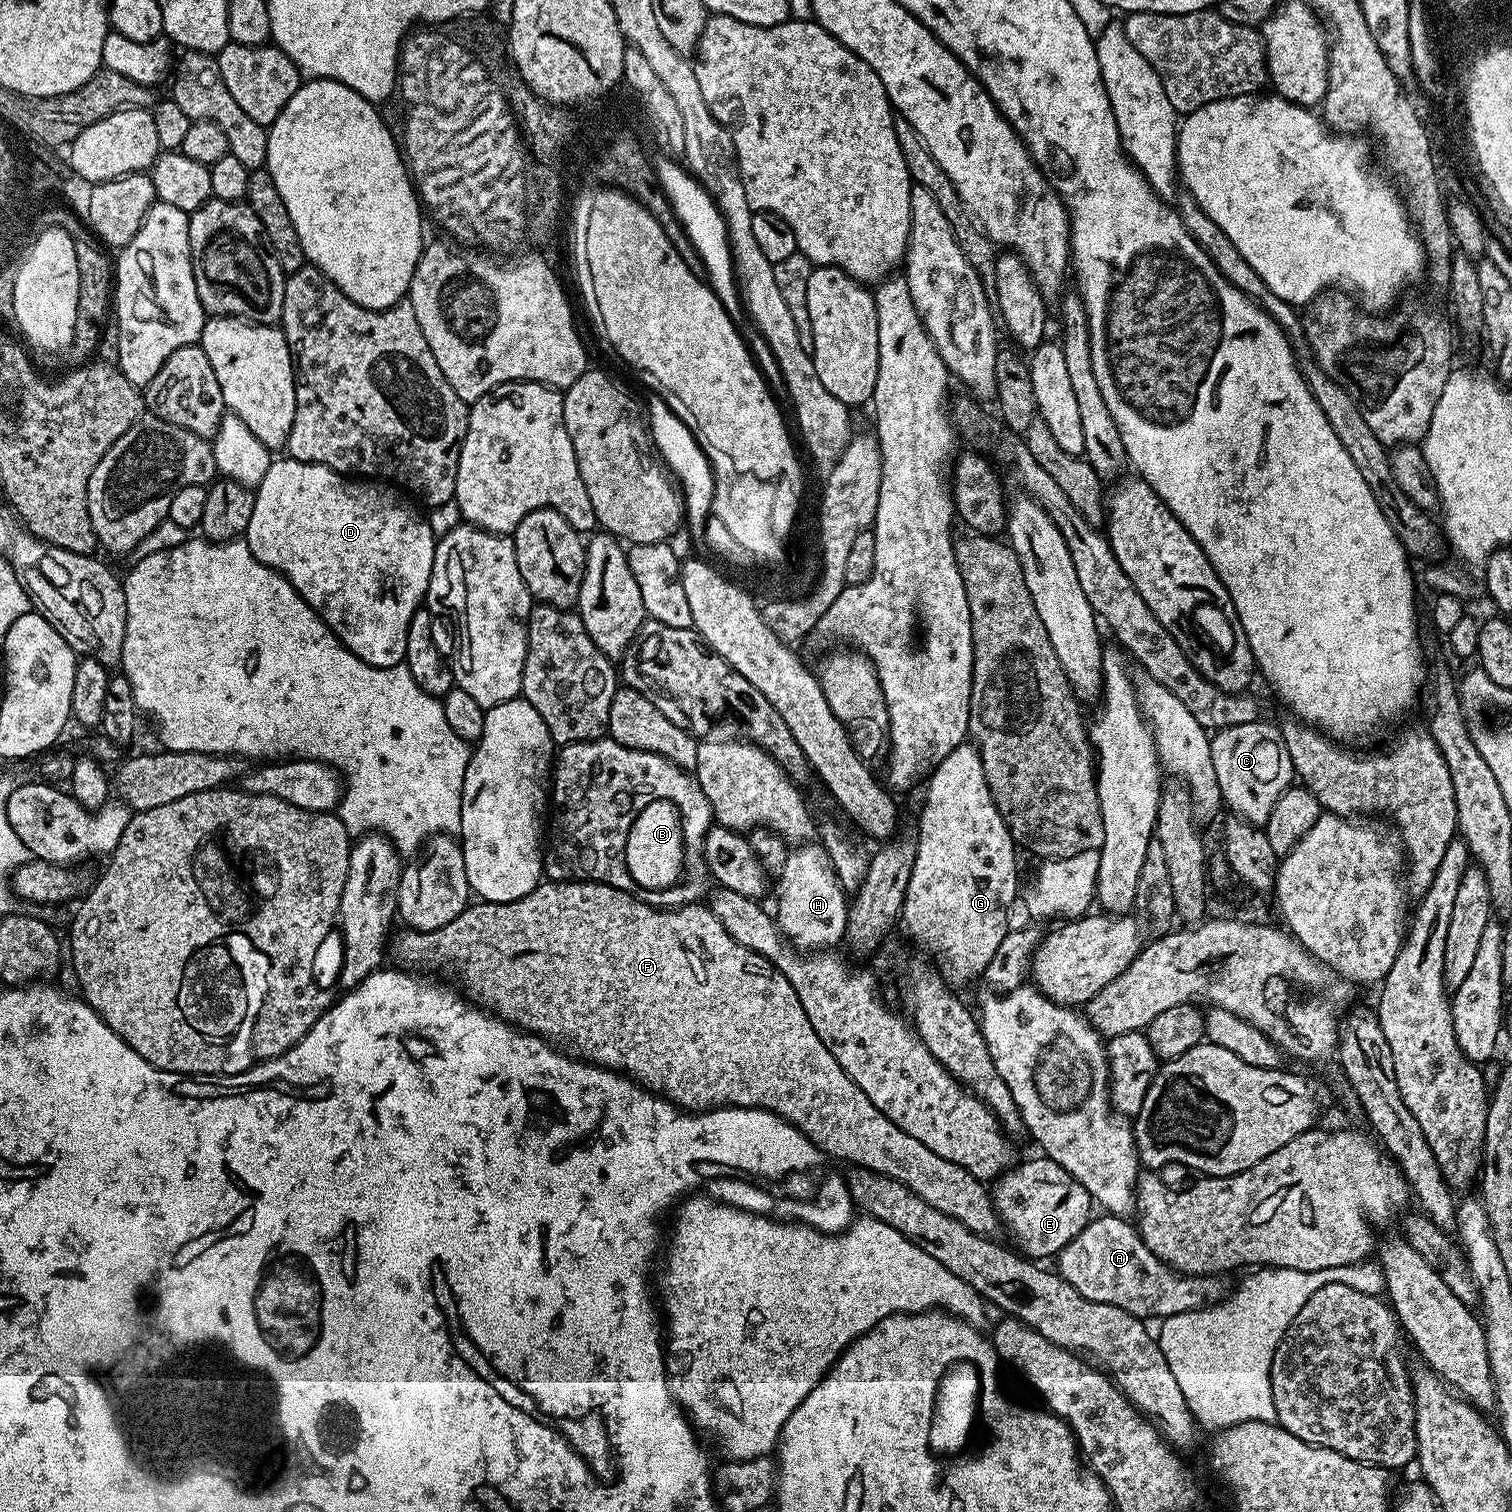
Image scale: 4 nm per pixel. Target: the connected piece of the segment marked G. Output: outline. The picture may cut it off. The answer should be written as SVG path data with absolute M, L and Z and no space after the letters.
M968 742L960 744L950 750L950 754L946 754L940 764L935 765L932 774L928 780L928 789L924 792L924 805L920 808L920 832L916 836L914 870L910 874L910 886L906 886L899 923L902 926L904 924L905 934L912 936L914 943L921 944L929 957L937 956L944 963L942 968L949 981L972 980L975 976L977 979L986 970L990 958L994 958L994 950L1002 946L1002 938L1006 938L1010 931L1008 911L1012 903L1018 900L1018 845L1012 839L998 806L994 806L979 748Z

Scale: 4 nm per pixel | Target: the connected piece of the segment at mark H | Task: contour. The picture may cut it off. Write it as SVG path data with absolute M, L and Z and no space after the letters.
M809 842L793 847L778 878L780 901L774 907L776 924L801 950L830 950L844 940L848 921L848 896L837 880L823 845Z

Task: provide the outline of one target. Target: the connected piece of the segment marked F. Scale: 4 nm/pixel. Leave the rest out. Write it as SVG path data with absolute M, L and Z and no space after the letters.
M553 880L541 882L530 894L509 904L469 903L464 912L458 914L458 918L454 918L454 922L450 922L445 928L433 932L403 931L397 936L395 933L390 940L390 956L397 960L397 965L408 970L449 968L460 979L459 987L471 1003L500 1017L512 1027L519 1028L521 1032L543 1036L553 1045L567 1050L573 1057L627 1074L649 1092L671 1100L677 1108L692 1114L713 1108L761 1108L773 1112L776 1116L790 1121L825 1157L837 1156L840 1160L849 1160L849 1165L868 1168L872 1172L902 1182L911 1192L918 1194L922 1202L934 1206L934 1210L942 1210L942 1214L950 1214L950 1218L962 1222L962 1226L966 1226L974 1234L992 1238L997 1235L996 1231L1001 1231L1002 1225L1000 1215L996 1212L994 1196L989 1189L988 1192L984 1189L987 1188L985 1181L974 1178L970 1170L954 1162L938 1158L938 1154L922 1146L922 1142L910 1138L906 1130L894 1126L894 1122L890 1122L890 1118L886 1118L886 1114L882 1114L874 1106L874 1102L870 1102L870 1098L866 1098L866 1094L858 1090L846 1070L838 1066L834 1054L826 1050L822 1038L814 1034L814 1026L810 1026L810 1018L806 1018L806 1010L802 1010L802 1002L798 1002L798 994L794 994L794 986L790 986L786 974L779 972L765 956L759 956L754 950L746 950L746 946L738 946L738 942L730 938L730 934L726 934L722 922L712 912L711 907L697 902L686 904L682 908L655 908L630 895L626 890L618 890L596 880Z

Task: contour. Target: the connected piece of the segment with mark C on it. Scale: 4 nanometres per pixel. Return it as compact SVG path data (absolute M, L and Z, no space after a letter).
M1264 723L1221 728L1211 737L1214 774L1218 774L1221 801L1229 808L1229 813L1261 826L1270 818L1274 802L1294 784L1290 750L1286 750L1280 729L1275 723Z

